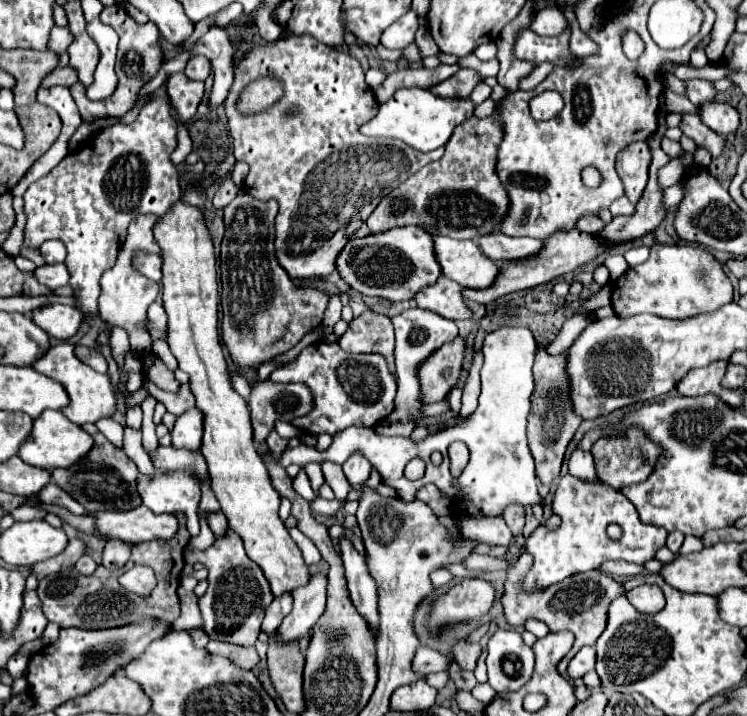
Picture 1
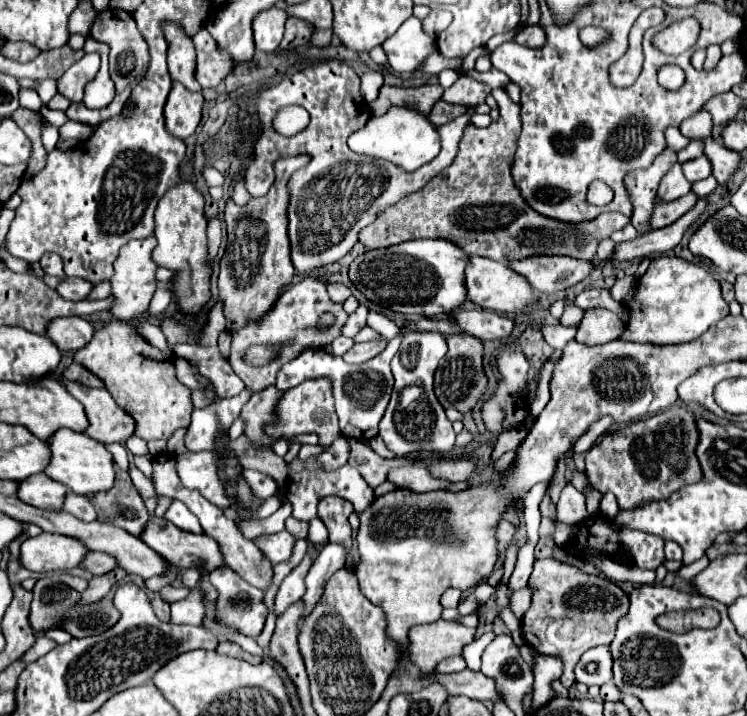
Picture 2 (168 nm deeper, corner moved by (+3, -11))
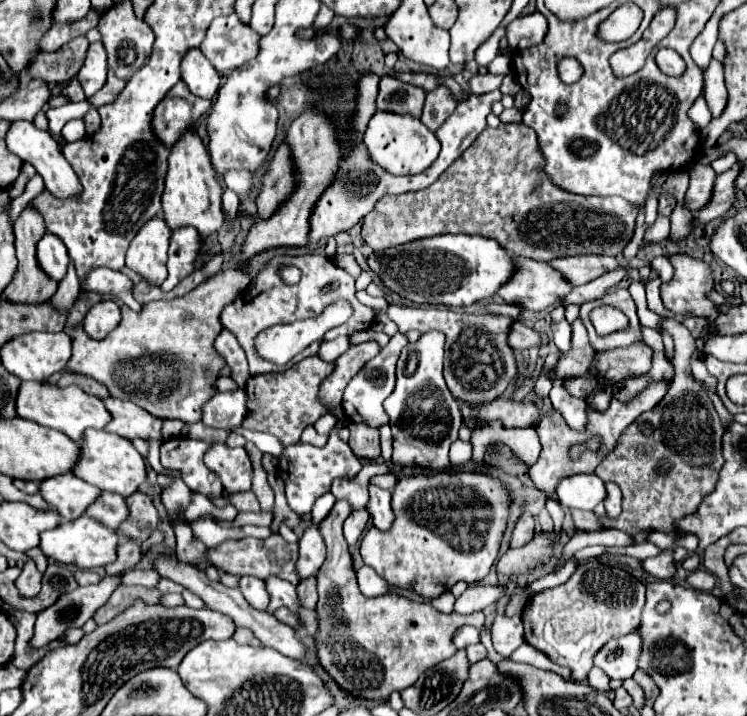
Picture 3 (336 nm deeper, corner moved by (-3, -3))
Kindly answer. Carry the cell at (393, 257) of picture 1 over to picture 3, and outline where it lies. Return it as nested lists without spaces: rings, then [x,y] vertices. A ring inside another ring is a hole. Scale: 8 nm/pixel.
[[[438,235],[392,249],[392,255],[374,253],[368,257],[368,267],[382,279],[382,285],[400,297],[418,305],[448,305],[464,307],[496,295],[498,287],[506,285],[516,267],[512,257],[498,241],[480,235]]]

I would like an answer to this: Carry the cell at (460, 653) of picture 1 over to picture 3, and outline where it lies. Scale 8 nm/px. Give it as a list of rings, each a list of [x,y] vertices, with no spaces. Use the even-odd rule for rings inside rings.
[[[336,501],[330,515],[320,523],[328,555],[318,571],[318,617],[320,631],[316,637],[318,659],[334,681],[366,699],[386,699],[392,691],[402,691],[430,667],[456,653],[452,635],[462,625],[484,625],[484,613],[458,615],[442,613],[430,605],[410,601],[400,595],[382,595],[368,599],[360,593],[352,557],[342,535],[342,523],[352,513],[350,503]]]

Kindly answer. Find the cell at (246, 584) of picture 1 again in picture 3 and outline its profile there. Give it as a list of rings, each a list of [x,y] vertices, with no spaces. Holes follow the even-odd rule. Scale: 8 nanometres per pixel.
[[[244,575],[240,579],[240,591],[244,595],[244,599],[258,611],[264,611],[268,607],[268,601],[270,601],[270,595],[266,591],[266,583],[258,577],[250,577],[250,575]]]

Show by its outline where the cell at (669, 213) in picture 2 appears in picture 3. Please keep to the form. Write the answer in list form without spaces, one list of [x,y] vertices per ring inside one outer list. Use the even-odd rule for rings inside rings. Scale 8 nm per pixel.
[[[696,163],[690,169],[690,187],[686,193],[686,207],[692,211],[700,211],[710,203],[710,193],[714,189],[716,171],[710,165]]]

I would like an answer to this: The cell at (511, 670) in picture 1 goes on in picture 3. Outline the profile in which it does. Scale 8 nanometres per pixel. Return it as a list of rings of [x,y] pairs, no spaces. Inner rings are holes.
[[[498,615],[492,623],[492,641],[494,641],[494,649],[502,657],[512,655],[512,651],[518,649],[524,643],[522,619],[520,617]]]

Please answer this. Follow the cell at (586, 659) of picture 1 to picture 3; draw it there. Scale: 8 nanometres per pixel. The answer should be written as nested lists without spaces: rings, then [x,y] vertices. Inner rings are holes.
[[[634,631],[608,641],[594,657],[594,665],[604,669],[612,679],[628,679],[638,669],[638,653],[642,653],[642,637]]]

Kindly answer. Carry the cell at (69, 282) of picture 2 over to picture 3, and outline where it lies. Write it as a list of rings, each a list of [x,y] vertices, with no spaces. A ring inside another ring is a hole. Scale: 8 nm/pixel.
[[[106,267],[93,269],[88,274],[88,279],[82,283],[86,291],[96,291],[96,293],[110,293],[118,299],[122,299],[126,305],[138,312],[142,306],[134,301],[132,296],[133,283],[121,271],[115,271]]]

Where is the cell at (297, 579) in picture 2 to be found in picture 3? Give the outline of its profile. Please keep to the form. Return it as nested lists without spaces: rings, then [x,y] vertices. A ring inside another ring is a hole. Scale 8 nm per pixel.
[[[310,523],[304,535],[298,541],[300,545],[300,559],[298,559],[298,575],[302,579],[316,575],[326,559],[326,545],[320,535],[320,527]]]

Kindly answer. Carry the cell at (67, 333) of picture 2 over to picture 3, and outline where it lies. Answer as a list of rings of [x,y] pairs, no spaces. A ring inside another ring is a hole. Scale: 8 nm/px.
[[[100,301],[84,317],[84,331],[92,339],[104,339],[122,321],[120,307],[114,301]]]

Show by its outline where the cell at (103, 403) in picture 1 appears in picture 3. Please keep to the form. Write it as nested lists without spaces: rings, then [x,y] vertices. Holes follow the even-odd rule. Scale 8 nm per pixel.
[[[108,397],[104,399],[106,409],[112,413],[112,423],[106,427],[108,433],[116,433],[126,439],[158,439],[162,441],[162,419],[150,415],[146,409]]]

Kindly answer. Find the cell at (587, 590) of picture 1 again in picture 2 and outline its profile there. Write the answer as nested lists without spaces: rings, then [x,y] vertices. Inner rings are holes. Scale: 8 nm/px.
[[[540,557],[534,561],[528,585],[534,591],[532,605],[522,619],[524,641],[540,653],[558,655],[566,661],[562,685],[570,689],[574,685],[574,667],[580,655],[592,647],[608,645],[614,639],[616,621],[628,611],[628,595],[606,577],[584,573],[554,557]]]

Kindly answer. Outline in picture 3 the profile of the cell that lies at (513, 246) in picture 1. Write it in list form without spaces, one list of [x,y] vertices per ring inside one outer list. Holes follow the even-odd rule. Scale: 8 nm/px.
[[[604,255],[564,257],[564,259],[554,259],[550,265],[556,267],[572,285],[590,283],[596,277],[620,267],[620,263],[614,257],[604,257]]]

